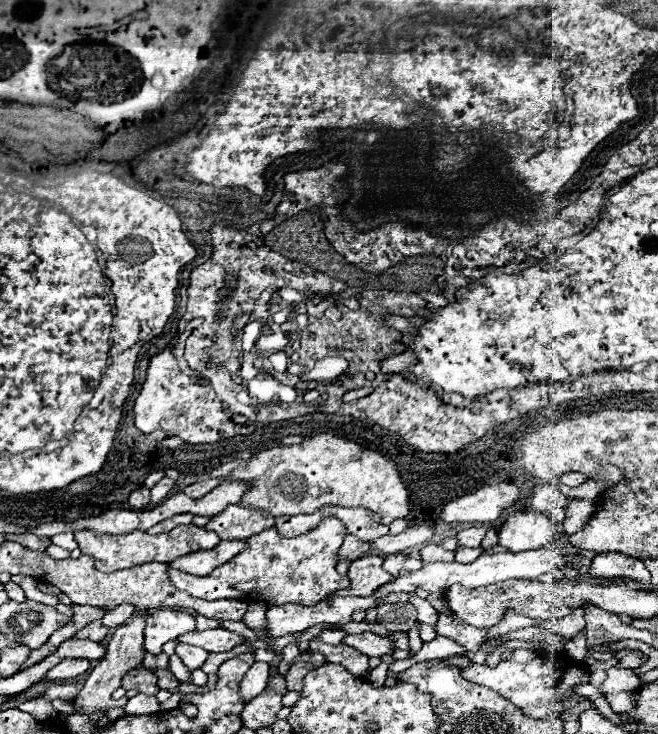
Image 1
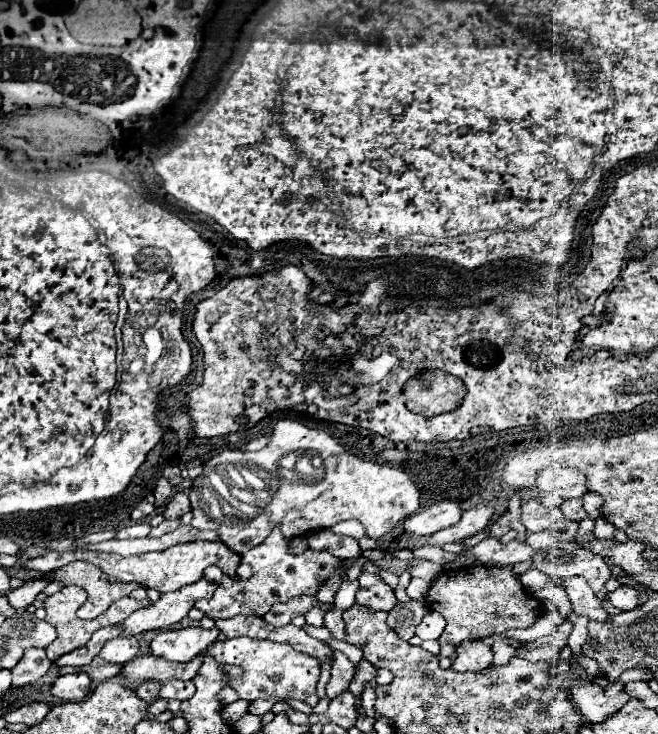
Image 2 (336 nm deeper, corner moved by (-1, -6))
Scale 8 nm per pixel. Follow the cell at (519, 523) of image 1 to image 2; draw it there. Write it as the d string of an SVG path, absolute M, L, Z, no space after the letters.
M527 500L521 506L521 522L525 524L525 528L529 532L539 532L551 526L549 520L549 510L545 508L545 504L537 502L537 500Z

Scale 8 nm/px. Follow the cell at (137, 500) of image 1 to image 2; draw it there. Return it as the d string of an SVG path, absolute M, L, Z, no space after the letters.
M149 494L143 502L139 502L139 504L135 506L135 510L131 512L131 520L141 520L141 518L153 514L153 510L155 510L155 506L153 506L153 496Z

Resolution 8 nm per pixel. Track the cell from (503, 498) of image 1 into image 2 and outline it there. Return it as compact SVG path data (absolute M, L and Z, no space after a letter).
M443 500L431 508L409 516L403 522L403 528L409 536L431 536L443 528L453 526L461 518L461 508L455 500Z

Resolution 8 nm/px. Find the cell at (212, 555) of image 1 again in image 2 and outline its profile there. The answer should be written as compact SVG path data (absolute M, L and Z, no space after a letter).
M201 578L199 582L183 586L177 592L163 594L153 606L135 610L129 618L125 618L125 622L121 622L121 636L139 636L147 630L167 630L189 614L195 600L209 598L213 590L215 584Z

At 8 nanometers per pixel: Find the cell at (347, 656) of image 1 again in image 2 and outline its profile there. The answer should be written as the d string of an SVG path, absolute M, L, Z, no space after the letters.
M335 652L335 660L333 660L333 668L331 668L331 678L329 678L327 686L325 686L327 698L337 698L339 694L347 692L353 676L355 676L353 662L345 654Z

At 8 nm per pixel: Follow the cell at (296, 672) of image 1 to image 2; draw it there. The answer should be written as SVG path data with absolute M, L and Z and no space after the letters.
M261 698L261 700L255 700L249 704L249 714L255 714L255 716L263 716L267 712L271 712L271 706L275 704L277 700L275 698Z

